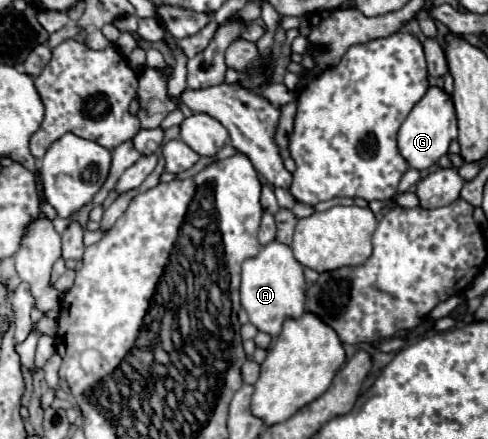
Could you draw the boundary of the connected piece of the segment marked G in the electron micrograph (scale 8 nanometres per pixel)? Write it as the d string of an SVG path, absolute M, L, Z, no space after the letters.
M429 87L399 129L399 151L407 159L409 167L423 171L435 165L437 159L447 153L453 139L457 139L457 119L451 95L441 87Z

